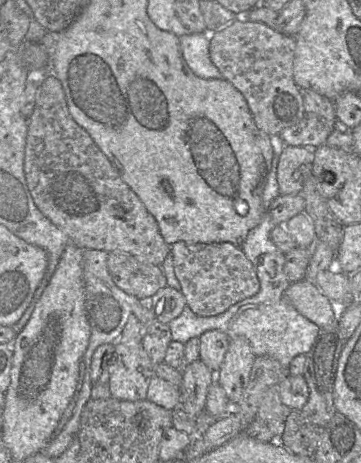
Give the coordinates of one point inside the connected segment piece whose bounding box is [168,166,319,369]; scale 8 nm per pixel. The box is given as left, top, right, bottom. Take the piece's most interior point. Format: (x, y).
(273, 327)

